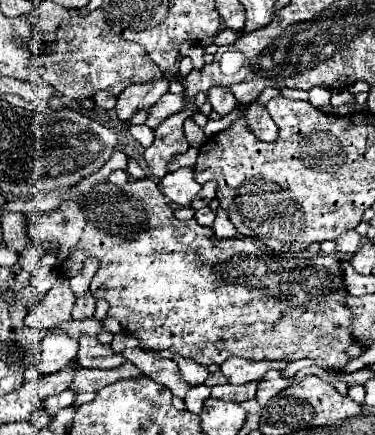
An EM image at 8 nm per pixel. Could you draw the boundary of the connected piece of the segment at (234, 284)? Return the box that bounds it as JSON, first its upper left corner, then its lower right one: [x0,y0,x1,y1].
[26,180,354,368]

